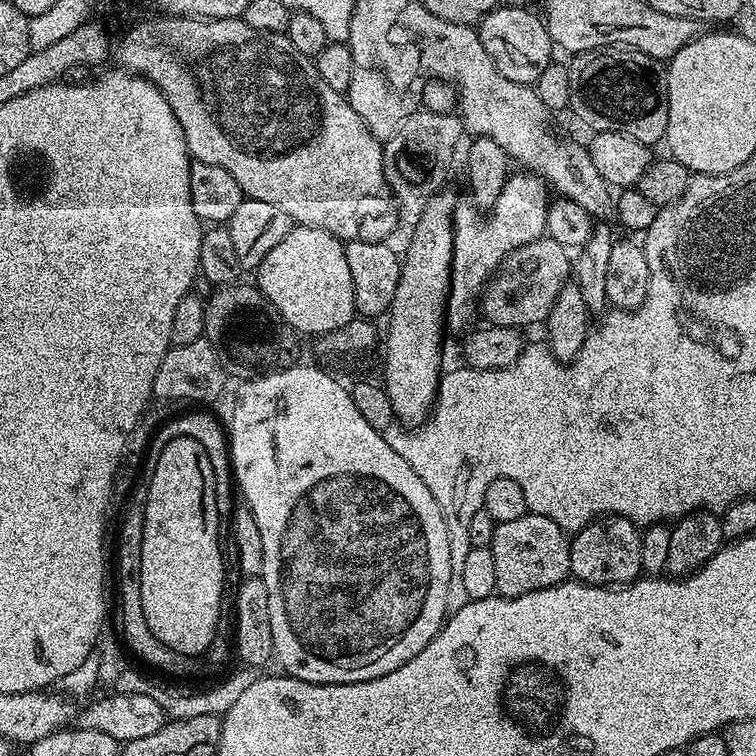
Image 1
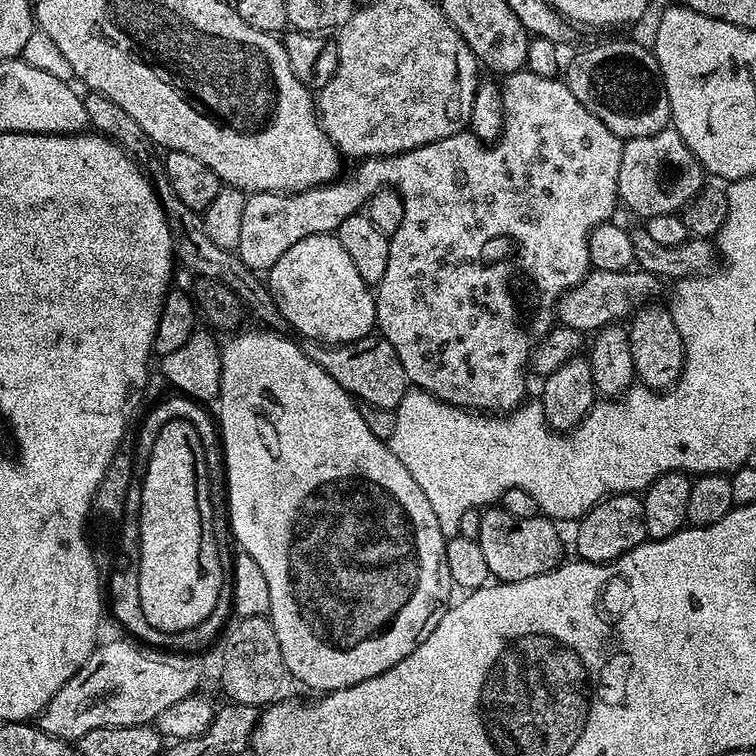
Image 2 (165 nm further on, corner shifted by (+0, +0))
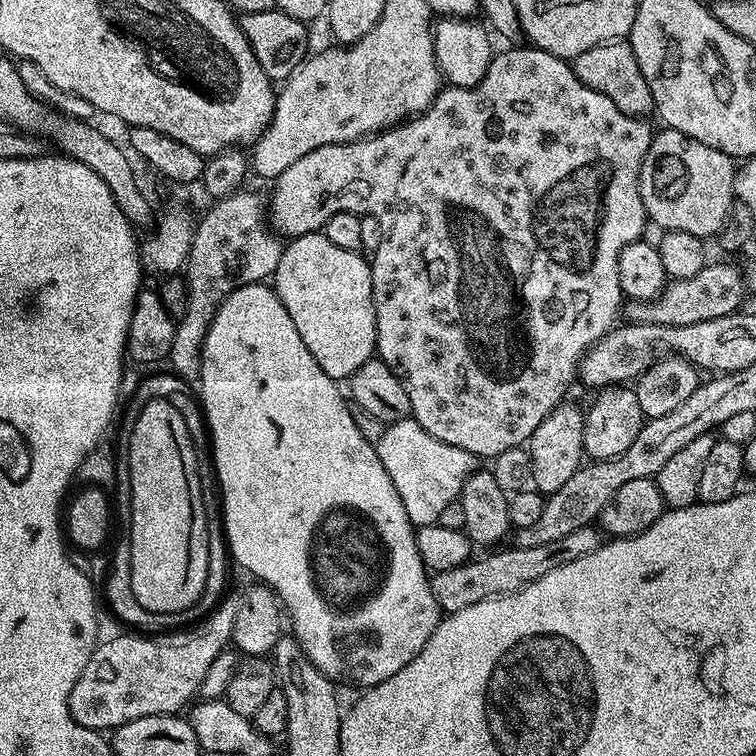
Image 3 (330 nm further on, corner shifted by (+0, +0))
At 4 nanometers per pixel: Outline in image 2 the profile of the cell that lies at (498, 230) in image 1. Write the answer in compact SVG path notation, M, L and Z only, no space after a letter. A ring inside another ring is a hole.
M527 70L518 72L509 72L503 77L502 91L504 93L504 129L500 135L500 139L495 144L483 144L470 130L465 130L454 134L452 137L442 138L441 141L430 142L429 144L418 146L409 152L400 152L397 156L369 156L361 159L360 164L353 172L345 171L335 182L331 184L321 184L318 188L307 188L301 192L254 192L246 199L246 210L242 210L242 234L238 238L238 246L236 252L240 257L240 261L245 264L251 272L257 274L267 273L268 269L274 266L274 262L278 262L278 258L282 258L282 254L286 254L286 250L290 250L290 246L294 246L294 242L302 242L302 238L310 238L311 236L322 236L325 234L335 233L336 227L340 225L347 216L355 216L367 205L368 200L375 194L379 188L394 188L400 196L400 201L404 209L402 210L402 226L398 226L398 230L390 237L390 262L388 269L384 275L384 281L375 285L374 295L376 298L376 328L379 335L390 342L390 346L394 346L394 350L398 354L398 362L402 362L402 370L406 370L409 381L415 387L420 388L423 392L429 392L431 396L438 397L442 402L453 404L455 408L467 408L475 410L481 414L507 414L513 408L520 407L525 403L524 396L524 371L527 373L530 368L532 352L536 345L548 335L548 331L553 328L554 321L557 319L556 303L564 293L569 292L574 286L578 286L578 282L582 282L592 268L590 262L590 250L588 249L588 239L590 234L600 224L609 223L613 219L612 216L618 207L619 196L619 171L622 167L622 152L625 141L614 134L614 130L610 130L610 126L606 126L606 122L602 122L602 118L598 118L594 114L590 114L590 110L586 110L586 106L582 106L582 102L578 102L578 98L574 98L574 94L568 88L567 83L563 79L556 76L543 76L542 74L534 74Z

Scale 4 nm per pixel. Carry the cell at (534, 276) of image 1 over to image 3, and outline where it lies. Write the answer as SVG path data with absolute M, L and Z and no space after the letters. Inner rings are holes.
M705 263L694 278L682 278L674 280L664 285L663 292L655 296L652 300L628 300L623 305L622 312L631 323L634 324L653 324L654 326L694 326L694 322L710 322L710 318L722 318L729 316L730 313L737 311L740 304L746 297L746 285L744 283L744 273L739 267L732 264L712 264Z

